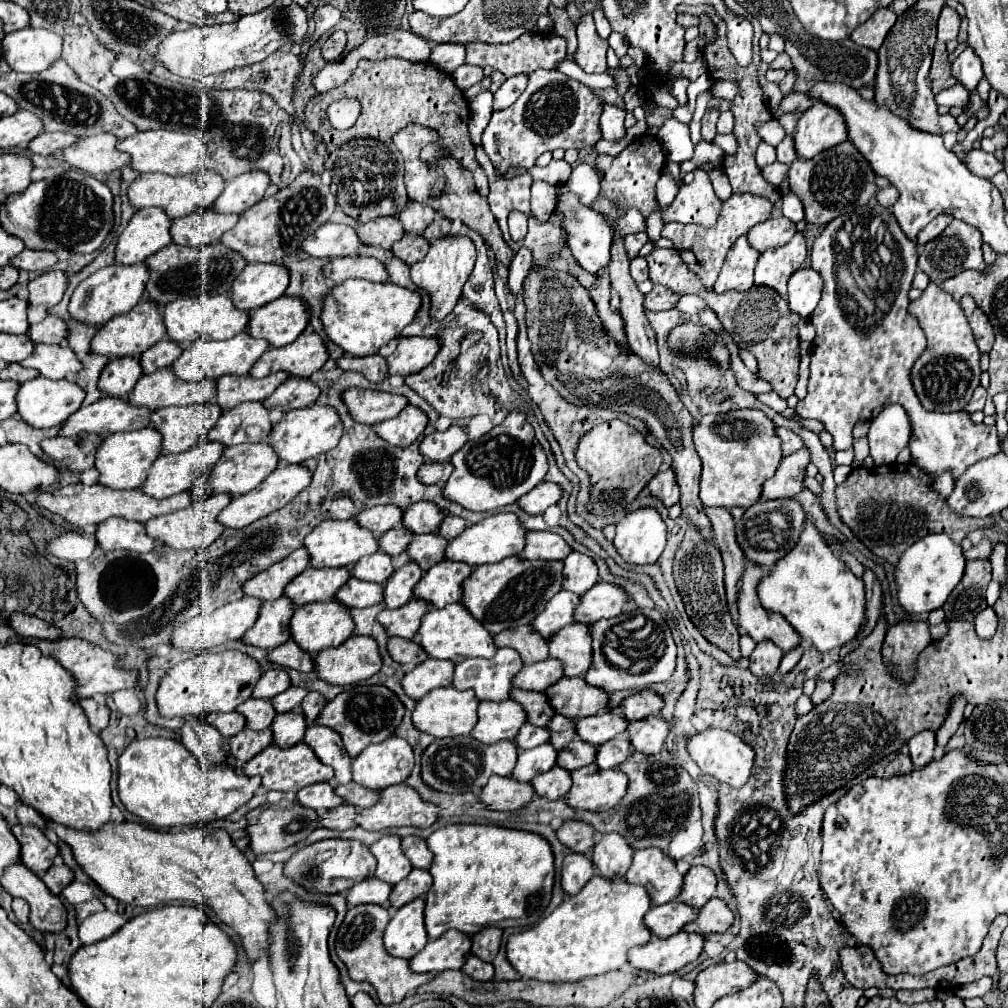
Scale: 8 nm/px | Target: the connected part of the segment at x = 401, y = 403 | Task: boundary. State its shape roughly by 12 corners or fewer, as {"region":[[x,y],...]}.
{"region":[[350,387],[352,417],[376,425],[408,405],[404,395]]}

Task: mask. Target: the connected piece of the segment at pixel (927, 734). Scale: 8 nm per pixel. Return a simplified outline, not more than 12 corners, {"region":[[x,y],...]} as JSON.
{"region":[[922,731],[908,741],[920,769],[934,759],[936,733]]}

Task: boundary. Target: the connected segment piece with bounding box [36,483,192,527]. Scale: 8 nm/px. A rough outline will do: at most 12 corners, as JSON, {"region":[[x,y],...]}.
{"region":[[84,483],[40,493],[38,507],[84,527],[112,515],[148,519],[188,507],[192,493]]}

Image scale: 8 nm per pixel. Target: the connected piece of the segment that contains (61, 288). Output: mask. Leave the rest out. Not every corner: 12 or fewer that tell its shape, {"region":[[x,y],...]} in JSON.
{"region":[[64,271],[28,283],[30,305],[56,305],[68,287]]}

